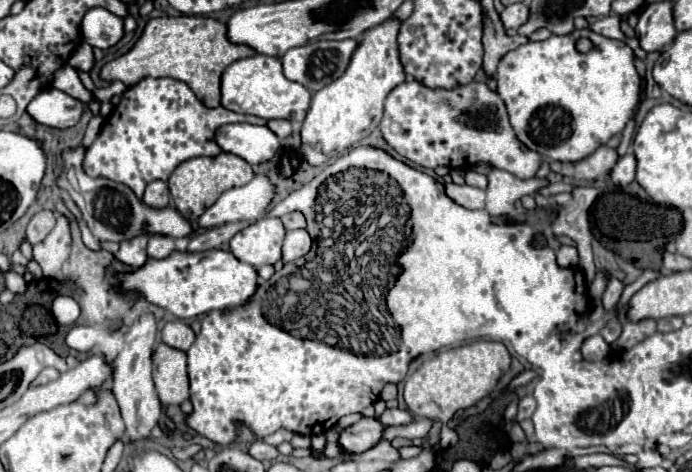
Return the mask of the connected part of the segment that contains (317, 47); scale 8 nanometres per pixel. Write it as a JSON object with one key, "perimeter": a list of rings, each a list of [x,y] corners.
{"perimeter":[[[340,40],[340,42],[312,42],[306,46],[298,46],[298,48],[290,48],[284,56],[282,56],[282,68],[284,68],[284,76],[292,82],[302,84],[304,88],[308,88],[312,94],[322,90],[324,86],[330,84],[330,80],[336,80],[344,74],[352,52],[356,50],[358,42],[356,40]]]}

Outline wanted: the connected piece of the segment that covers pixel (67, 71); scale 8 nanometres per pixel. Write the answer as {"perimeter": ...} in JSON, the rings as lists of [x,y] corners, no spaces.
{"perimeter":[[[70,64],[62,66],[62,70],[58,70],[58,74],[54,74],[52,88],[58,88],[58,90],[62,90],[62,92],[66,92],[66,94],[70,94],[70,96],[78,98],[78,100],[82,100],[82,102],[88,102],[90,99],[94,99],[91,92],[88,92],[88,90],[82,86],[82,82],[80,82],[76,70],[74,70]]]}

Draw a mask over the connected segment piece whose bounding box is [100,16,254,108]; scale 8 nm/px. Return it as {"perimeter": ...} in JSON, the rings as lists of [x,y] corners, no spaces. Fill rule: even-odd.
{"perimeter":[[[164,16],[164,18],[152,18],[142,36],[138,38],[138,42],[128,50],[128,54],[122,54],[118,58],[114,58],[112,62],[104,64],[100,70],[100,78],[102,80],[120,80],[124,82],[126,88],[138,84],[142,78],[174,78],[184,82],[188,88],[192,88],[192,92],[198,96],[198,100],[208,106],[208,108],[218,108],[220,106],[220,76],[224,72],[226,66],[230,66],[232,62],[240,60],[240,58],[248,58],[252,56],[254,50],[248,46],[238,46],[228,42],[226,38],[226,26],[218,20],[212,18],[204,18],[204,16]]]}

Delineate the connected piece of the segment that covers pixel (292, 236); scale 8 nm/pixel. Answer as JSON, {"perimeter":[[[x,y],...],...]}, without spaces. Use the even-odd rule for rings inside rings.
{"perimeter":[[[292,230],[286,234],[284,238],[284,246],[282,246],[282,260],[284,262],[294,262],[300,256],[304,256],[312,246],[310,234],[306,230]]]}

